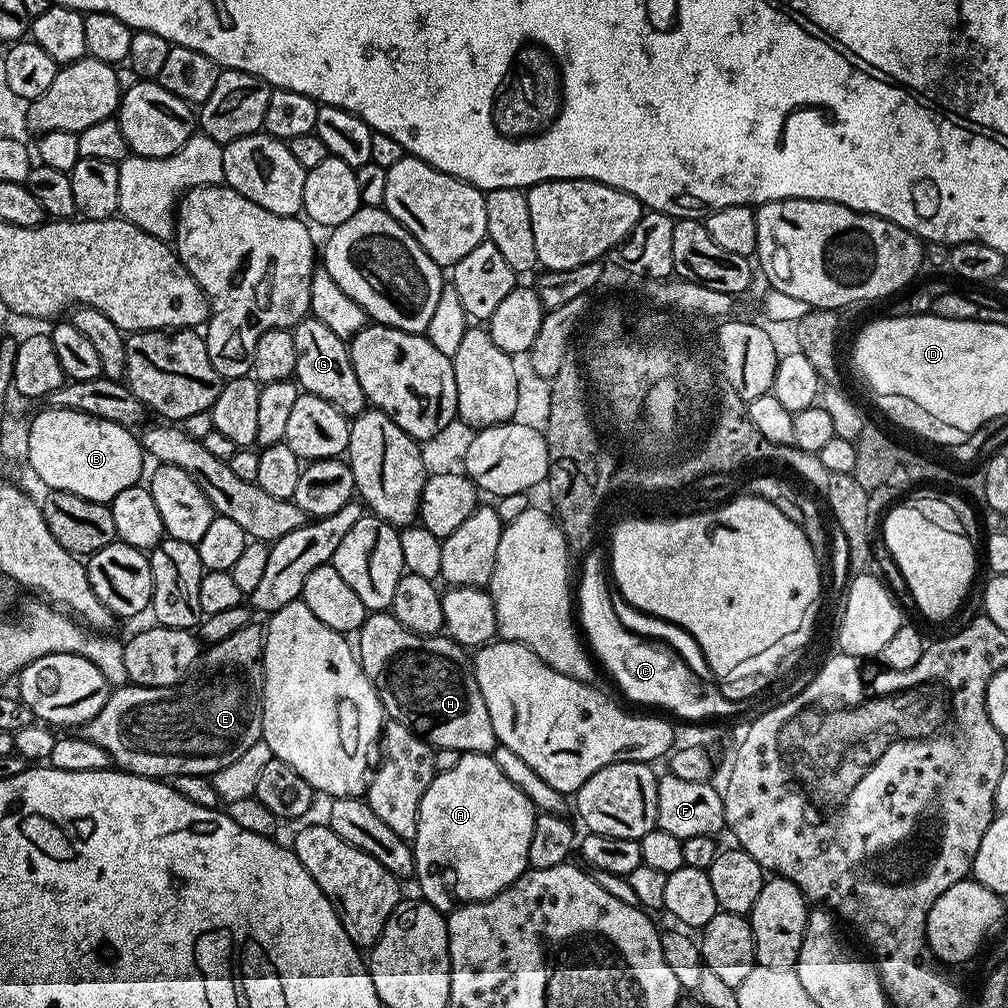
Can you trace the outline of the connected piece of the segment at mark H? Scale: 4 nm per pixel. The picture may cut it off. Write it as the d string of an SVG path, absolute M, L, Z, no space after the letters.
M388 610L365 615L358 639L358 659L364 667L366 678L370 678L370 682L376 687L376 693L388 720L397 720L414 735L427 740L433 749L449 748L462 754L495 753L498 741L494 734L490 710L486 710L486 698L482 698L482 690L478 690L478 678L473 661L463 647L444 634L420 636L416 632L411 632Z

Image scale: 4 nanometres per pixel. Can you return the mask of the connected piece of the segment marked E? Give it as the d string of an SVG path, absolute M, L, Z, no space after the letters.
M255 623L249 624L242 630L237 630L230 634L230 638L222 638L222 642L207 645L203 649L202 655L198 661L198 667L191 674L184 677L179 684L162 686L161 688L141 688L140 685L127 683L123 686L116 686L109 691L106 698L106 704L94 718L90 718L82 725L82 735L94 746L102 746L106 750L109 761L121 772L133 772L135 776L150 776L153 778L172 778L168 776L205 776L211 777L217 772L221 772L226 766L238 762L254 742L262 738L262 697L264 694L264 634Z

